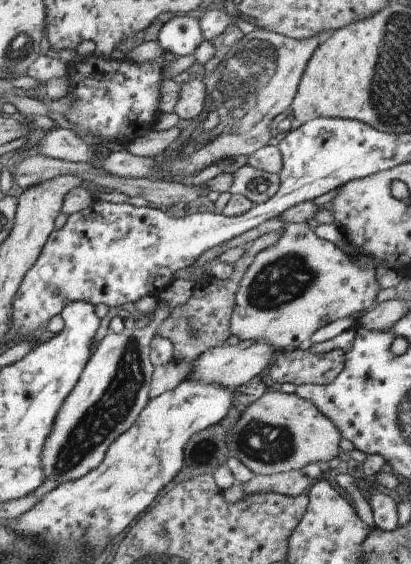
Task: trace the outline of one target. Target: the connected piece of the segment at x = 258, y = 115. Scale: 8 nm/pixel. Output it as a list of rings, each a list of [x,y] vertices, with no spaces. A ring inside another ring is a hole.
[[[259,27],[242,35],[227,49],[223,60],[213,72],[199,77],[206,90],[201,112],[195,118],[180,125],[179,136],[161,154],[148,157],[155,163],[154,168],[158,173],[158,180],[155,181],[171,183],[175,182],[178,177],[182,179],[184,176],[195,176],[211,164],[239,154],[248,156],[251,152],[265,146],[269,139],[271,120],[289,108],[306,62],[320,40],[321,33],[315,37],[295,41],[282,34],[272,33]]]

